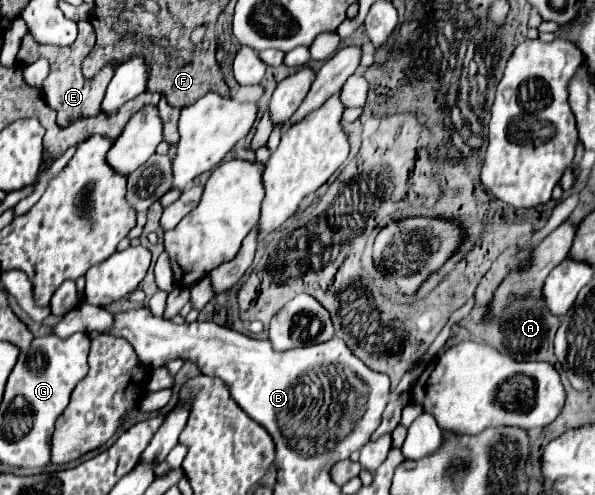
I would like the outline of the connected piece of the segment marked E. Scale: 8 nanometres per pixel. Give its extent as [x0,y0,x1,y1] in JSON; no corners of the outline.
[16,20,114,128]

